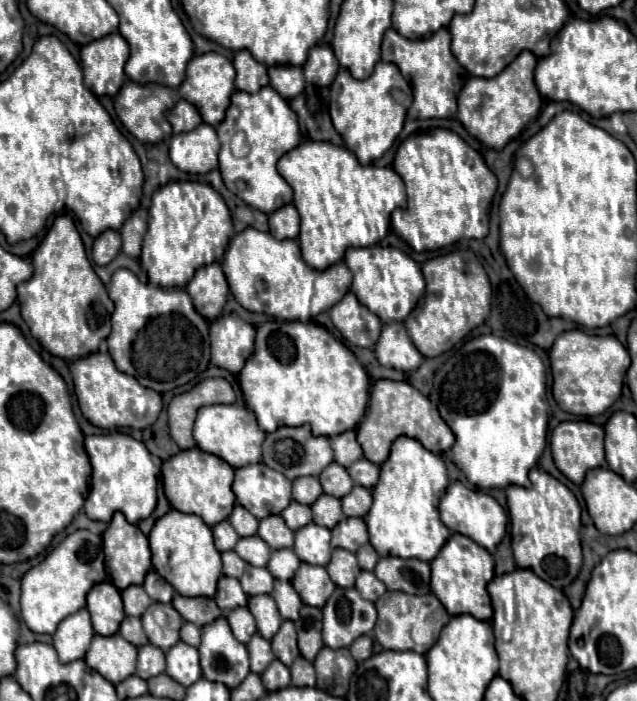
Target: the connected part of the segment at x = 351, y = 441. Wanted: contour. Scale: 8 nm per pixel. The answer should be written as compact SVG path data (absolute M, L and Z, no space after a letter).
M345 431L345 433L339 433L335 437L329 439L331 441L331 447L335 451L335 461L343 467L349 467L351 463L355 463L357 459L363 457L363 451L355 439L355 431Z

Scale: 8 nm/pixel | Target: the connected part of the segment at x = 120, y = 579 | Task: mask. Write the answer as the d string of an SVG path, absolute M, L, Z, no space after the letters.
M115 513L111 523L107 525L103 533L103 551L105 551L105 567L109 573L111 583L117 589L127 589L129 585L141 585L147 571L151 569L151 553L149 553L149 541L147 535L133 523L125 519L123 513Z

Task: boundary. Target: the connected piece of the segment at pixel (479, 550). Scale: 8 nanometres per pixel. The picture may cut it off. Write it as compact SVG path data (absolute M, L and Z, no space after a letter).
M453 533L443 545L443 551L431 561L431 591L445 605L449 615L473 615L479 621L489 621L493 617L491 599L487 593L487 583L493 579L495 561L487 549L477 545L473 539Z

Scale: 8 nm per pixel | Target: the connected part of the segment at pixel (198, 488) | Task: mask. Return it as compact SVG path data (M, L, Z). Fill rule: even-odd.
M199 447L179 451L177 455L163 461L161 465L163 489L165 489L169 503L181 513L199 515L209 527L227 519L233 511L233 505L235 505L235 493L231 491L233 473L235 471L229 463L225 463L213 453L201 451Z

